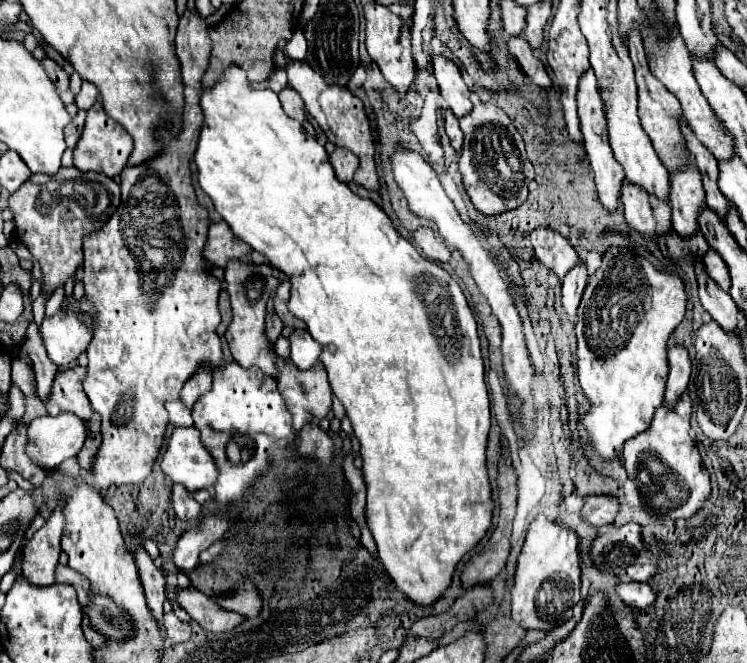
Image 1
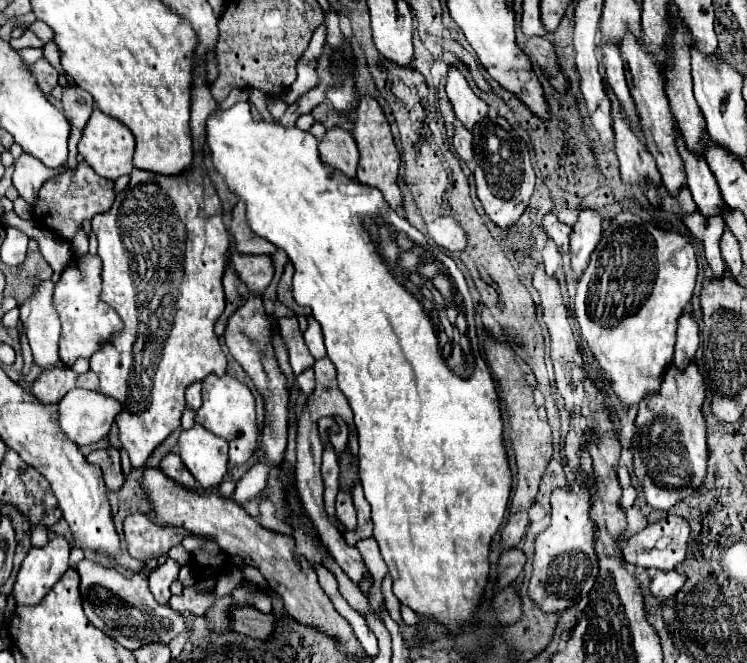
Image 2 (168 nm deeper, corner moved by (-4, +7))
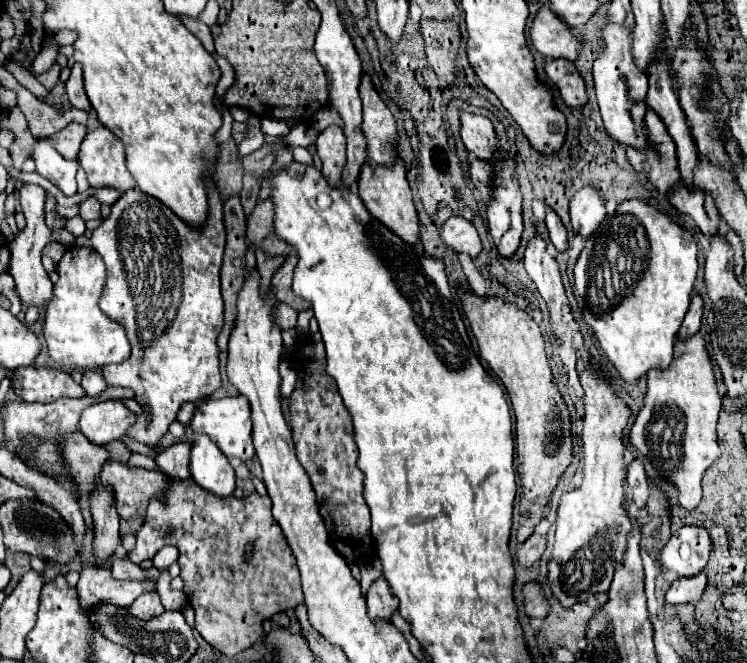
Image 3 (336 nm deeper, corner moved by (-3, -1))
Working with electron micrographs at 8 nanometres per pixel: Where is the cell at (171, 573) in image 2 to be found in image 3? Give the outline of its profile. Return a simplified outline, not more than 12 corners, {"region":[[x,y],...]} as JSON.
{"region":[[141,594],[129,614],[147,620],[159,616],[159,594]]}

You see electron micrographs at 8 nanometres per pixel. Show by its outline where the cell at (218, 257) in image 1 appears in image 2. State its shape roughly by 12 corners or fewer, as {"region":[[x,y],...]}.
{"region":[[238,202],[228,232],[240,254],[274,254],[276,246],[254,236]]}

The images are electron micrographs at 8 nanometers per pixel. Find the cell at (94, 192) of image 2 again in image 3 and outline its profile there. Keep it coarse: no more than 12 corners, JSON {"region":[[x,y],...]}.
{"region":[[97,198],[81,202],[83,220],[99,220],[101,204]]}

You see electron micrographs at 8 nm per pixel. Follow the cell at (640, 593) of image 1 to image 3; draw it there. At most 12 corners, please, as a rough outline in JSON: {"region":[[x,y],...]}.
{"region":[[705,572],[677,578],[665,600],[697,602],[707,588]]}

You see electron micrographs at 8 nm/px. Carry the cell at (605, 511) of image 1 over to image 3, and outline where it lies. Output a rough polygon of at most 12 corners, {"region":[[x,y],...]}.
{"region":[[643,462],[629,464],[627,490],[637,508],[649,498]]}

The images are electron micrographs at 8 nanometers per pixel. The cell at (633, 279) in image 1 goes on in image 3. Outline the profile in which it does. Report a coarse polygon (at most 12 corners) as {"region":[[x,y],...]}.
{"region":[[643,200],[589,236],[575,296],[625,382],[667,368],[697,274],[689,228]]}

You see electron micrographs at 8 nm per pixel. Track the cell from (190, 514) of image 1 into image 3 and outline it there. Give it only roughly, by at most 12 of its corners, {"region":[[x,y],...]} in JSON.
{"region":[[179,440],[157,456],[169,478],[187,480],[191,440]]}

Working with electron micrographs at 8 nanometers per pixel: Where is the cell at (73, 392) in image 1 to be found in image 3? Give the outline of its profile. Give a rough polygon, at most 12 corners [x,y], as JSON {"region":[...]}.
{"region":[[21,366],[11,388],[25,402],[83,398],[59,368]]}

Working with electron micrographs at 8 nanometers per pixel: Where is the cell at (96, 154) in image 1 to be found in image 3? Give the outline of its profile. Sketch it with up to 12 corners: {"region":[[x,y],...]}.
{"region":[[105,126],[87,132],[77,160],[95,188],[135,188],[125,148]]}

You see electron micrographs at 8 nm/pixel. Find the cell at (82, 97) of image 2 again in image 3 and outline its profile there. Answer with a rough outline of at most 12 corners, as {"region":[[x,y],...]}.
{"region":[[73,64],[65,84],[73,108],[89,110],[81,64]]}

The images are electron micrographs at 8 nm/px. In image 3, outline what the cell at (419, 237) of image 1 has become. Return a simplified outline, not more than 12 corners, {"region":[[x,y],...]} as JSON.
{"region":[[461,216],[443,224],[441,240],[455,252],[483,250],[475,226]]}

